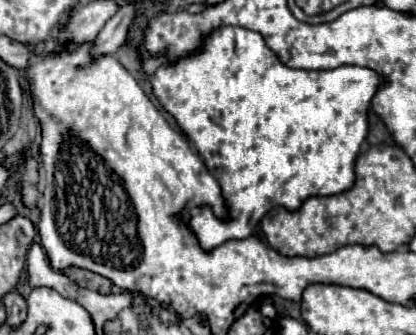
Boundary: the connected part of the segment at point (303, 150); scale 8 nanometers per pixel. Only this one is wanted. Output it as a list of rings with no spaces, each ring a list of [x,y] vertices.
[[[217,27],[211,33],[207,33],[203,37],[203,43],[197,51],[193,51],[191,55],[179,57],[175,61],[167,61],[163,63],[153,77],[153,93],[155,97],[161,101],[161,105],[177,119],[177,123],[181,125],[181,129],[189,135],[189,139],[195,143],[197,151],[203,155],[203,161],[209,169],[209,173],[219,181],[221,189],[223,189],[223,197],[225,203],[229,207],[229,221],[219,221],[215,219],[215,215],[211,213],[211,209],[207,207],[197,207],[195,211],[191,211],[191,229],[195,231],[201,247],[205,251],[211,251],[215,247],[219,247],[221,243],[225,243],[227,239],[245,239],[249,237],[257,223],[261,221],[261,217],[271,211],[275,205],[283,205],[287,209],[295,209],[299,207],[299,203],[303,203],[303,199],[311,197],[311,195],[335,195],[335,193],[343,193],[347,189],[353,187],[355,183],[355,161],[359,157],[361,151],[361,143],[367,137],[369,131],[369,109],[371,109],[371,99],[375,97],[377,89],[381,83],[381,75],[369,67],[337,67],[337,69],[327,69],[327,71],[305,71],[305,69],[291,69],[287,65],[283,65],[277,57],[275,51],[271,51],[263,39],[261,33],[245,29],[245,27]]]

